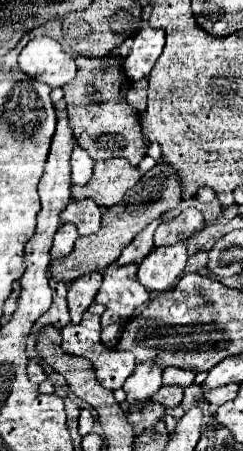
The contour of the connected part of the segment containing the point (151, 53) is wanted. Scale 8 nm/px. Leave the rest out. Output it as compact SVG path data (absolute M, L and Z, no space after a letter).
M152 27L142 29L134 37L132 47L124 59L126 77L130 81L140 81L140 79L148 77L158 55L162 53L162 47L164 47L164 31L162 29L152 29Z

